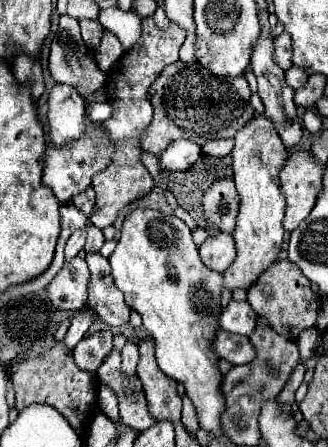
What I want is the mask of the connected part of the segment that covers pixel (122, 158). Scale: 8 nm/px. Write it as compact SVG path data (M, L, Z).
M154 16L142 18L142 36L140 40L118 58L118 62L112 66L112 70L106 72L106 100L112 106L112 116L100 126L104 128L106 136L114 144L114 156L112 162L92 178L92 188L96 192L96 208L90 216L90 222L104 230L106 226L114 224L118 210L122 210L126 204L146 196L154 182L150 172L144 168L140 154L140 136L152 122L152 104L148 90L156 76L172 62L178 60L178 50L186 38L186 32L176 24L170 22L168 28L158 28L154 22Z

